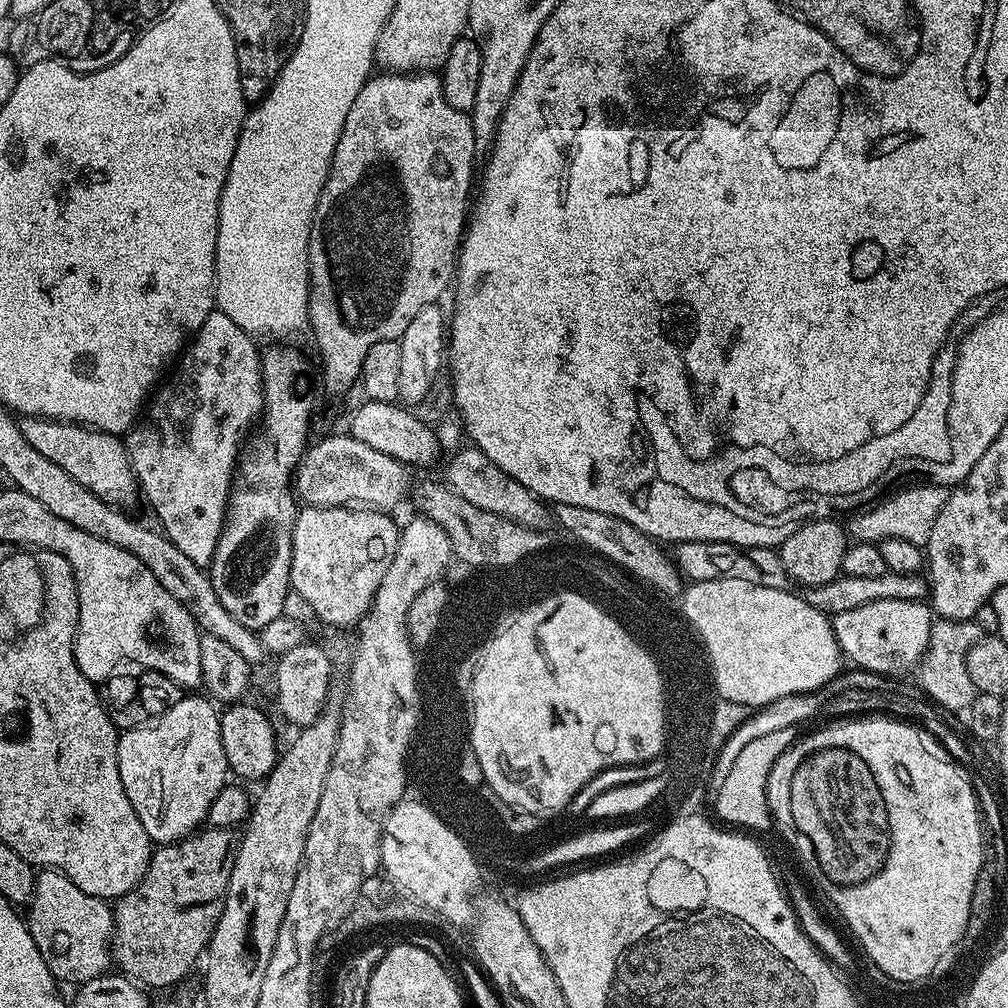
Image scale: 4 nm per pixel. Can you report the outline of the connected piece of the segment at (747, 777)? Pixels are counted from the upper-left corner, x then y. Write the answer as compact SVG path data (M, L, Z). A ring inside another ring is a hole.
M785 726L783 730L774 730L762 738L757 738L755 742L749 742L738 754L738 758L734 758L730 766L730 774L726 774L722 790L714 794L717 816L715 819L725 820L725 822L720 822L735 826L740 830L751 830L753 833L771 829L774 821L768 805L770 770L774 770L774 762L778 762L778 758L782 758L782 754L786 754L786 750L795 744L797 739L797 726ZM748 828L753 828L753 830Z

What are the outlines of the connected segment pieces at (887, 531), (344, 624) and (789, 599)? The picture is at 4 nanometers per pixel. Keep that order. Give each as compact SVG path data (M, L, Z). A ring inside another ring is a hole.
M920 482L915 486L917 488L901 487L887 498L881 499L875 506L853 515L846 524L849 537L861 544L879 545L880 541L886 538L902 538L905 542L927 545L930 530L934 530L934 518L938 518L942 506L946 506L948 501L949 489L927 482Z
M304 506L297 511L296 525L294 526L294 534L292 535L292 561L290 562L290 578L292 579L291 591L302 594L302 598L306 598L306 602L310 602L310 606L314 606L316 611L316 620L322 622L325 620L328 624L333 624L336 628L348 628L359 625L360 622L368 614L369 608L372 606L372 599L378 590L378 586L382 582L382 578L386 574L386 570L390 570L390 562L396 553L396 547L400 541L401 525L392 521L393 517L387 512L377 512L374 508L361 508L359 506L349 506L346 508L314 508Z
M742 578L692 582L683 589L682 595L683 619L695 628L703 651L711 657L711 670L716 679L714 688L722 698L749 706L763 706L790 694L820 692L825 684L841 675L842 653L832 621L803 595L795 596L788 588L754 586L754 582L742 582Z

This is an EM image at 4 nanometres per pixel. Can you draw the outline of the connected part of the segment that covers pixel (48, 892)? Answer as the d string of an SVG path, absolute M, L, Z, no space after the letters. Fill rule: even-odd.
M54 868L37 871L35 879L33 896L26 908L26 923L34 938L34 946L38 946L38 950L42 950L42 958L46 962L46 966L50 966L50 974L61 985L72 984L71 986L79 986L105 975L114 964L114 912L109 901L78 890L78 886L74 886L74 882L70 882L70 878L66 878L64 873L57 872Z

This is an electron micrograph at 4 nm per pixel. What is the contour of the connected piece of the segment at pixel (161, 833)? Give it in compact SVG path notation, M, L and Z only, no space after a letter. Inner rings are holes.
M200 694L181 695L170 710L138 728L125 728L118 736L118 774L122 774L126 798L130 798L138 822L146 826L146 834L157 845L172 844L195 833L207 821L210 802L218 798L218 790L230 776L226 750L222 750L220 712L211 699L196 695Z

